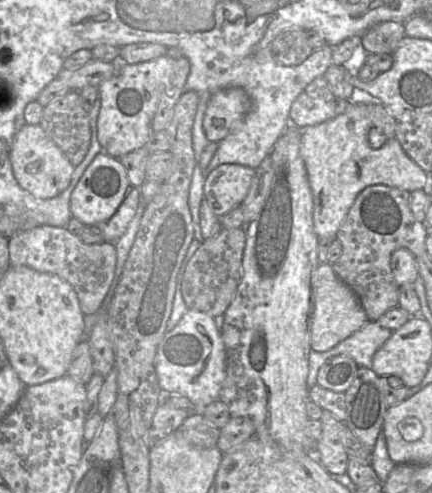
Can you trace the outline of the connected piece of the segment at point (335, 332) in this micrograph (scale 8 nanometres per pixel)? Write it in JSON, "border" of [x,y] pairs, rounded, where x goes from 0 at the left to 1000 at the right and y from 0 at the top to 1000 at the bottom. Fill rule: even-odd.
{"border":[[[741,535],[729,546],[720,584],[715,680],[722,712],[752,714],[769,708],[854,651],[829,600],[778,558],[769,535]]]}

